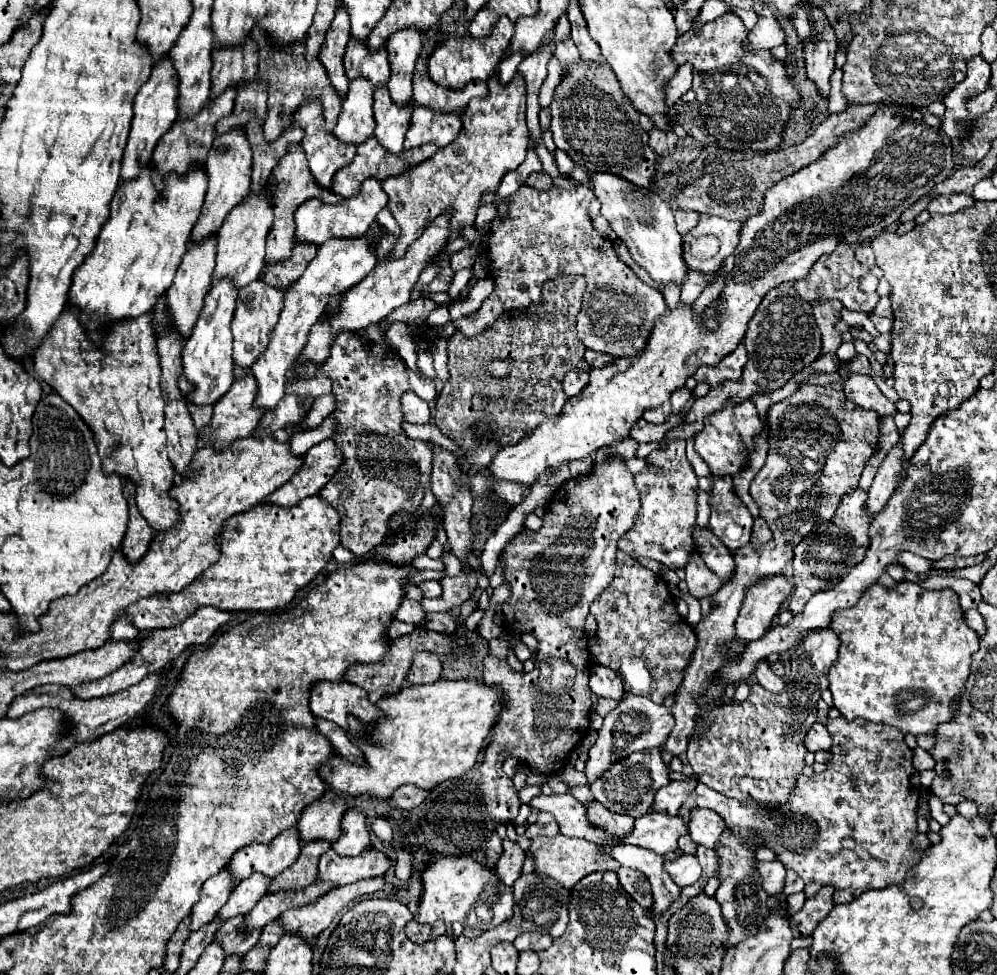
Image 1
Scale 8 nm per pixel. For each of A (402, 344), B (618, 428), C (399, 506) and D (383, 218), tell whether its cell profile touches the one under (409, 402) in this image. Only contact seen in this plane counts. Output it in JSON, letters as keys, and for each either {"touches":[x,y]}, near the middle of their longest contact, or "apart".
{"A":"apart","B":"apart","C":{"touches":[401,405]},"D":"apart"}

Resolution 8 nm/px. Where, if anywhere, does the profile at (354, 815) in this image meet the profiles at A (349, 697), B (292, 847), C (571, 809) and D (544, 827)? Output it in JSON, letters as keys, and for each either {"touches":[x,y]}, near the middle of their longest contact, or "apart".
{"A":"apart","B":"apart","C":"apart","D":"apart"}

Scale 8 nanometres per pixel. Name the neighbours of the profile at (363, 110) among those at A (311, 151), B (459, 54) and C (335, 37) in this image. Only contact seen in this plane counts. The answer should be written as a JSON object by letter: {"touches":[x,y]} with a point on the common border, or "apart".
{"A":{"touches":[343,140]},"B":"apart","C":{"touches":[347,88]}}

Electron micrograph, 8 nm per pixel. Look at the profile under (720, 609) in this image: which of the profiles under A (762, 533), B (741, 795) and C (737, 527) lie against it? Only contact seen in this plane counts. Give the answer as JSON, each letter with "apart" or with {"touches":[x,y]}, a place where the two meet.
{"A":{"touches":[769,529]},"B":{"touches":[687,740]},"C":{"touches":[741,546]}}

